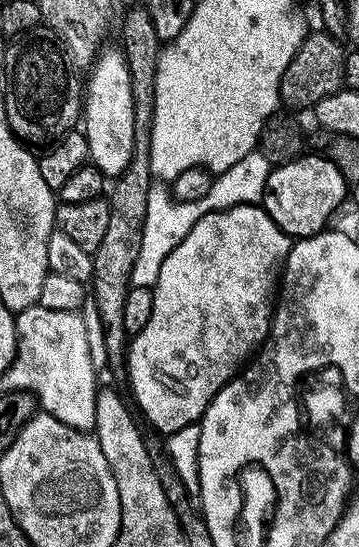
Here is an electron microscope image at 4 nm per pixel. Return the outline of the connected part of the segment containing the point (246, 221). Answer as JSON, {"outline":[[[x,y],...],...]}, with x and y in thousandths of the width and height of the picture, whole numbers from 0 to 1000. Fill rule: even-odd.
{"outline":[[[671,375],[643,378],[627,386],[588,386],[582,393],[565,393],[529,419],[521,433],[507,437],[501,446],[468,464],[462,477],[451,477],[451,492],[440,499],[435,516],[423,525],[423,570],[418,572],[418,587],[407,587],[407,601],[384,607],[351,634],[357,707],[368,713],[368,722],[379,728],[382,740],[390,742],[393,753],[387,751],[387,757],[393,761],[401,757],[412,764],[412,773],[423,779],[423,784],[443,790],[448,797],[465,799],[496,786],[518,784],[521,779],[554,775],[571,748],[579,746],[579,735],[591,731],[591,724],[610,718],[616,707],[627,707],[638,693],[660,684],[663,673],[671,669],[669,649],[694,647],[691,651],[699,651],[744,620],[747,600],[763,567],[763,541],[774,532],[772,519],[763,521],[763,508],[769,512],[777,508],[791,483],[802,477],[802,464],[813,448],[816,439],[808,435],[799,420],[777,415],[749,397],[733,377]]]}

